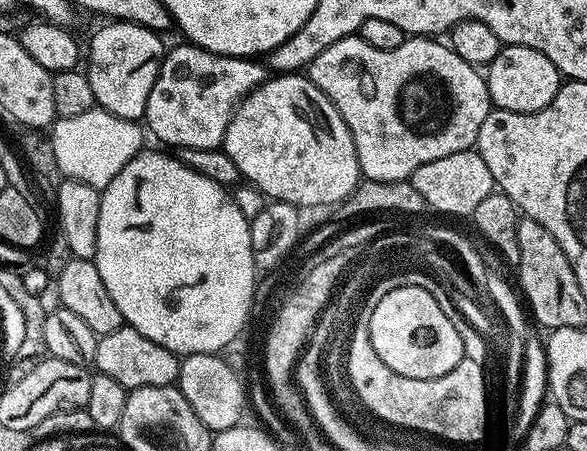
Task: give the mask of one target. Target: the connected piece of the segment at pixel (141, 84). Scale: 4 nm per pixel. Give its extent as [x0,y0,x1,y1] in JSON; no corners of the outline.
[85,19,165,121]

